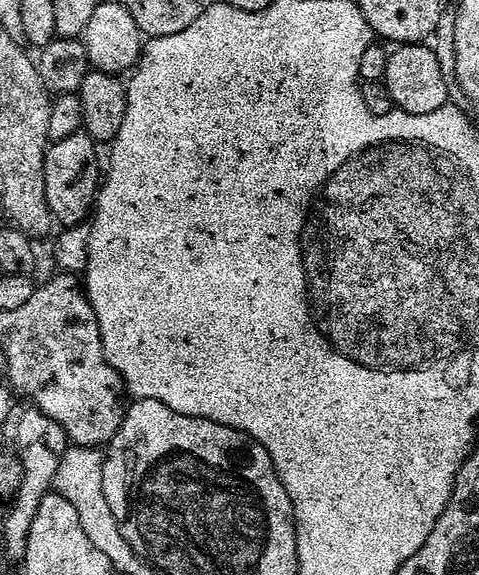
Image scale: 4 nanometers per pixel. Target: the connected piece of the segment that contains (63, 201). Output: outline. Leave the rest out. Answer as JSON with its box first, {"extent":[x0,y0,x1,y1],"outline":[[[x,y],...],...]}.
{"extent":[43,129,101,228],"outline":[[[82,129],[69,133],[69,137],[54,140],[48,146],[43,162],[45,201],[51,210],[52,220],[60,228],[75,227],[92,214],[101,182],[101,161],[99,165],[99,155],[95,150],[95,140]]]}

